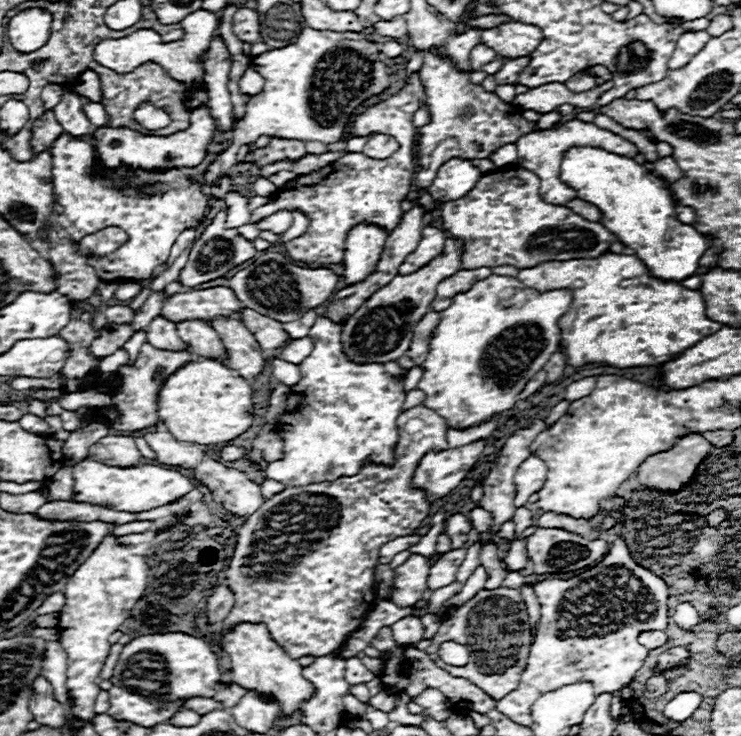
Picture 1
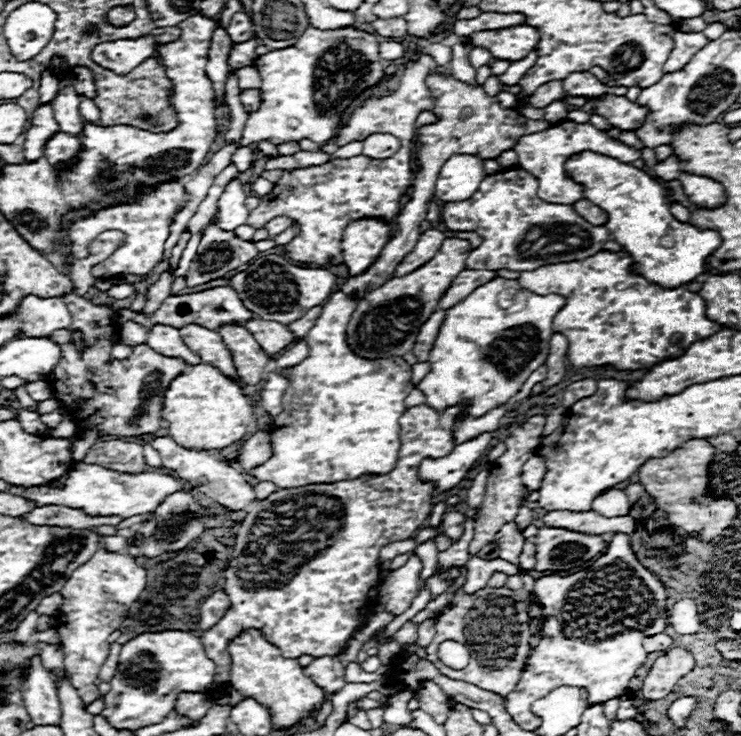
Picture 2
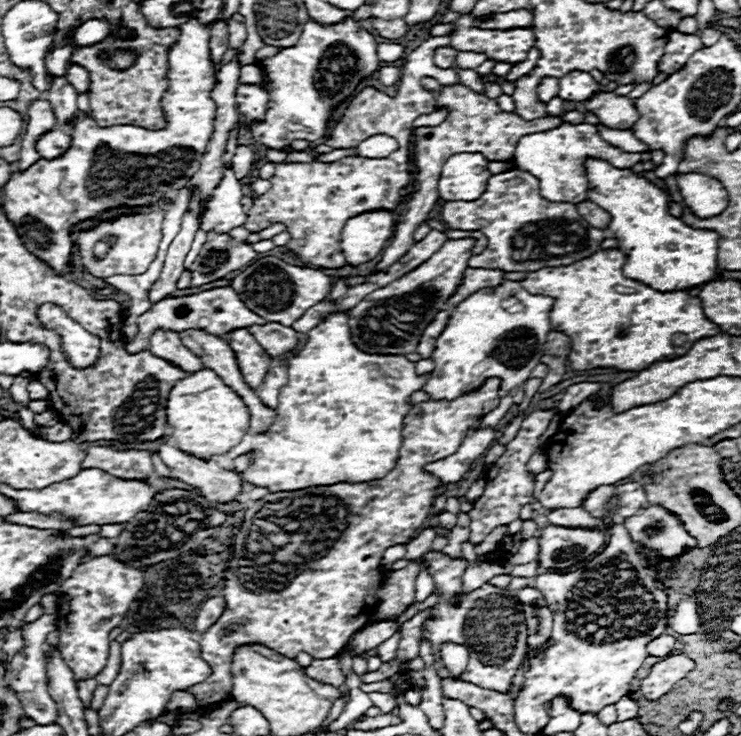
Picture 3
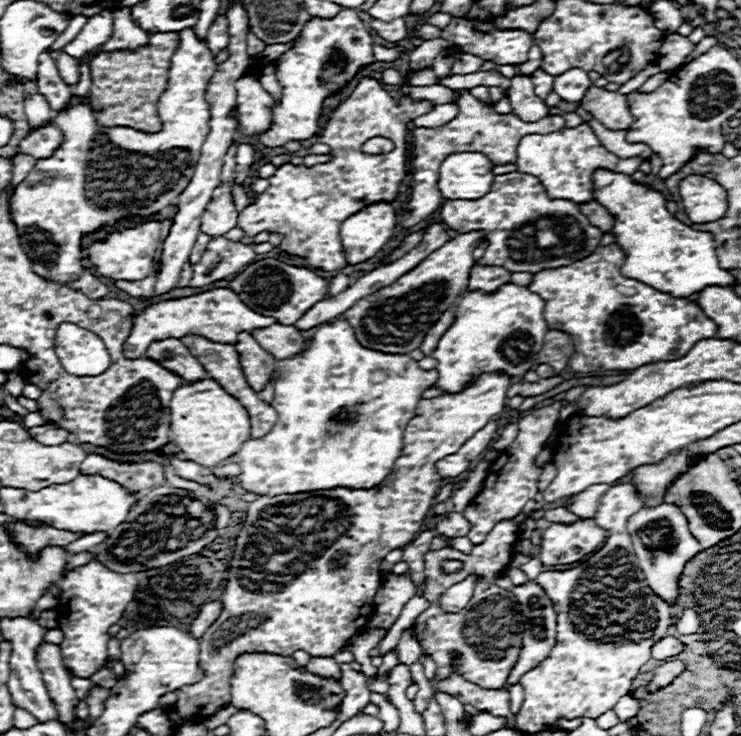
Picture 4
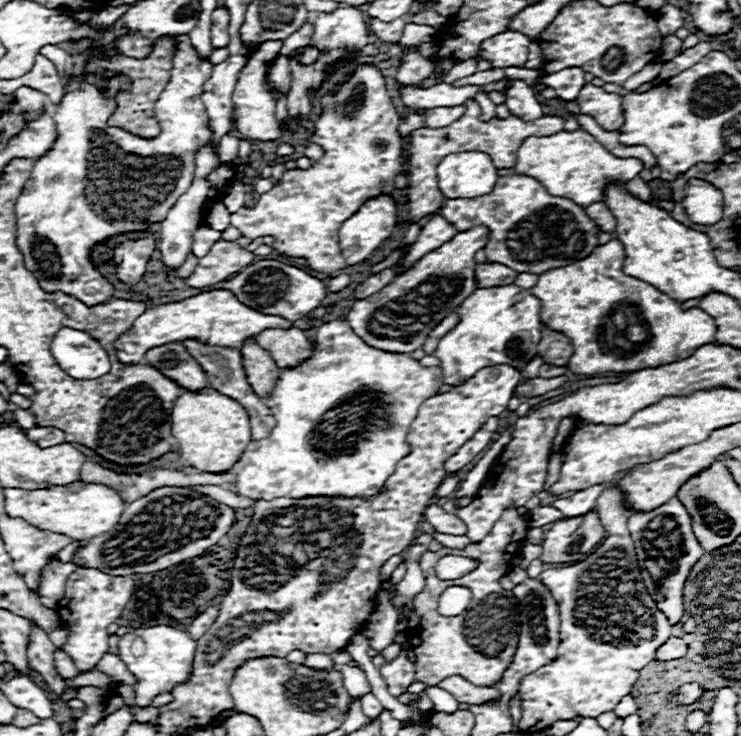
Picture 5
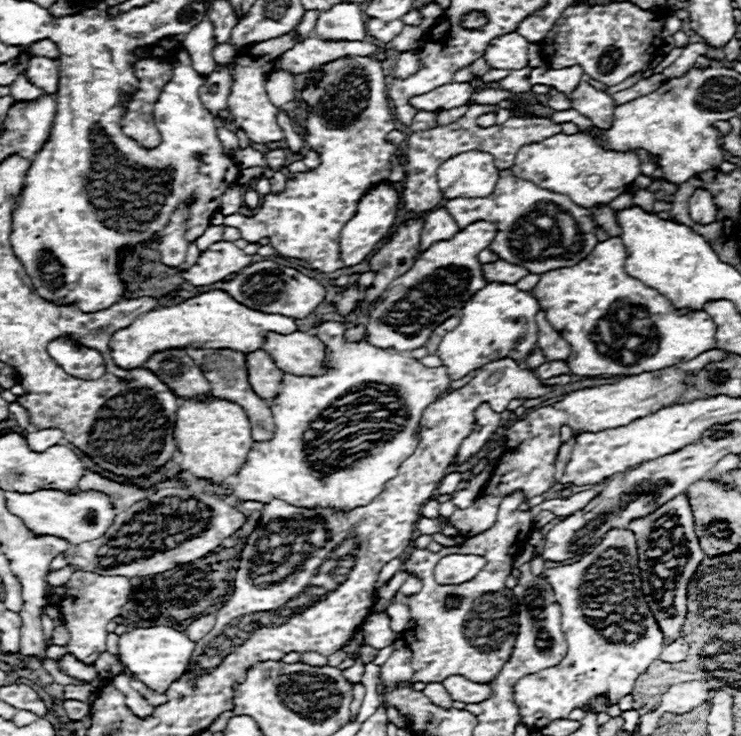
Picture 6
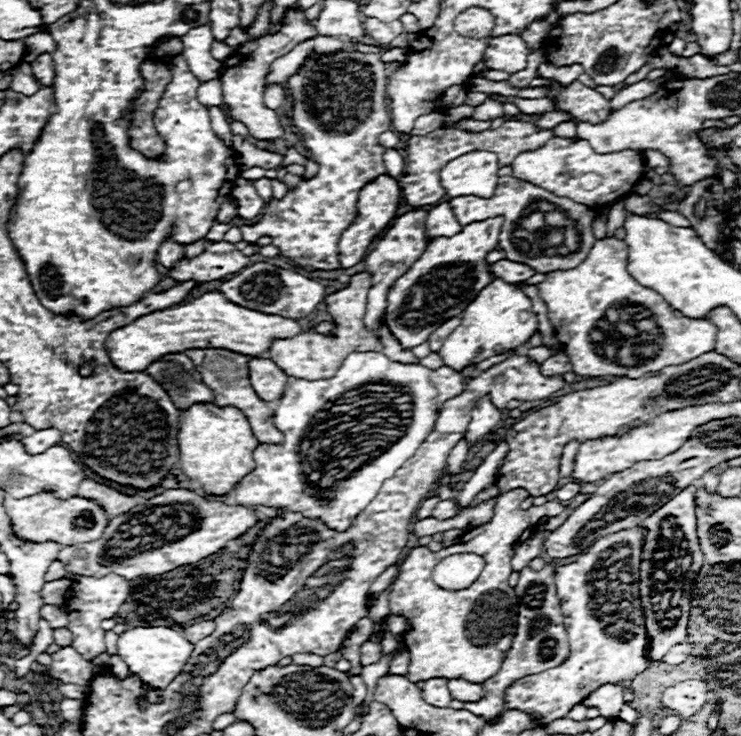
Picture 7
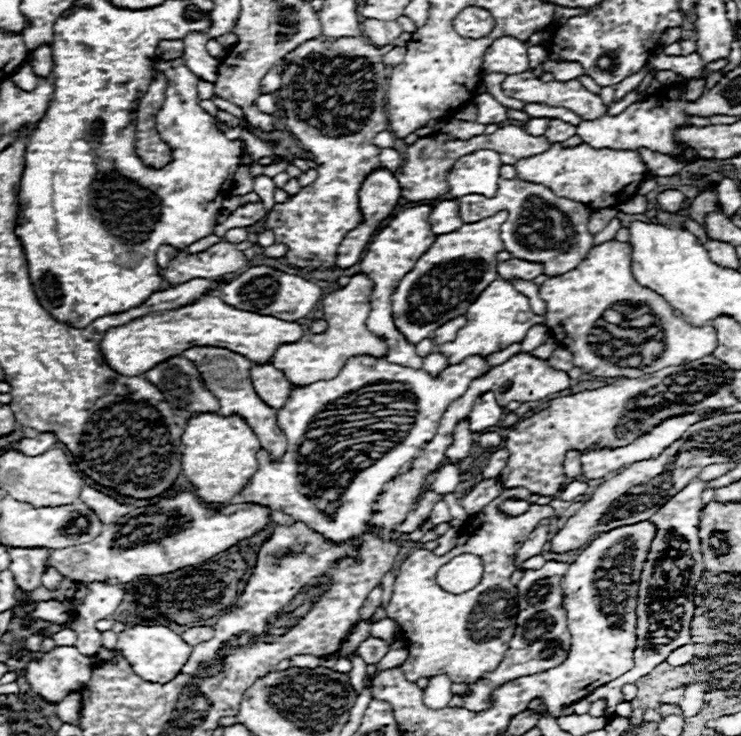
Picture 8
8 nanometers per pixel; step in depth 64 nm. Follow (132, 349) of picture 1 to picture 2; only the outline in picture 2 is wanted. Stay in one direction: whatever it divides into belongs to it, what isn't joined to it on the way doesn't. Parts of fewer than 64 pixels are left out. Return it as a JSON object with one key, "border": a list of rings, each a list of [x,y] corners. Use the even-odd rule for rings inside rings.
{"border":[[[134,320],[122,324],[122,344],[138,346],[144,342],[146,342],[146,330],[142,330],[142,326],[138,326]]]}

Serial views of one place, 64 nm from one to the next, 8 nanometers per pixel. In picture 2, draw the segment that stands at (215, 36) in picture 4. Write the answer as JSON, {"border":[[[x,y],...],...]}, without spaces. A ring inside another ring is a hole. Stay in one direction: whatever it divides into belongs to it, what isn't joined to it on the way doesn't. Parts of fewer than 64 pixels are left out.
{"border":[[[218,26],[212,34],[212,42],[210,42],[210,52],[208,52],[208,74],[210,74],[210,80],[214,82],[214,92],[216,92],[216,98],[222,98],[224,96],[224,82],[226,82],[226,72],[228,72],[228,64],[226,64],[226,58],[228,58],[228,52],[232,48],[232,42],[230,42],[230,36],[228,32]]]}

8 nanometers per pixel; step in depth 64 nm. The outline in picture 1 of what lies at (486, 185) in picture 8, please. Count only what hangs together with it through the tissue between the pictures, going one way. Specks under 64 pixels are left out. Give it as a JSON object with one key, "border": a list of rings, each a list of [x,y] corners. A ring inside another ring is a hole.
{"border":[[[450,158],[438,170],[428,192],[436,200],[440,200],[442,196],[446,196],[446,200],[458,200],[458,198],[464,198],[476,186],[480,176],[482,172],[472,164],[472,160]]]}

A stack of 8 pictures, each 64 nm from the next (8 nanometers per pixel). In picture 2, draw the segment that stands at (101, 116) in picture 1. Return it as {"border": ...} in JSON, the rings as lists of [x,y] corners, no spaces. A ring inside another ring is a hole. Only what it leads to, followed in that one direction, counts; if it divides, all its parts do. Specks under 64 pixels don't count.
{"border":[[[86,96],[80,98],[80,112],[82,112],[82,116],[84,116],[88,122],[98,122],[98,118],[100,118],[100,110],[98,110],[96,104],[94,104],[90,98],[86,98]]]}

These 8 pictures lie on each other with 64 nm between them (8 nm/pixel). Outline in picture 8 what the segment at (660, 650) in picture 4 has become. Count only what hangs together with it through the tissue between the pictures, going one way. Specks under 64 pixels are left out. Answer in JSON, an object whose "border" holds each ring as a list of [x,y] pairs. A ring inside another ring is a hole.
{"border":[[[688,644],[688,646],[682,646],[680,650],[674,650],[674,654],[670,654],[670,658],[666,658],[666,662],[672,664],[672,666],[684,666],[684,664],[688,664],[694,656],[696,656],[694,644]]]}

